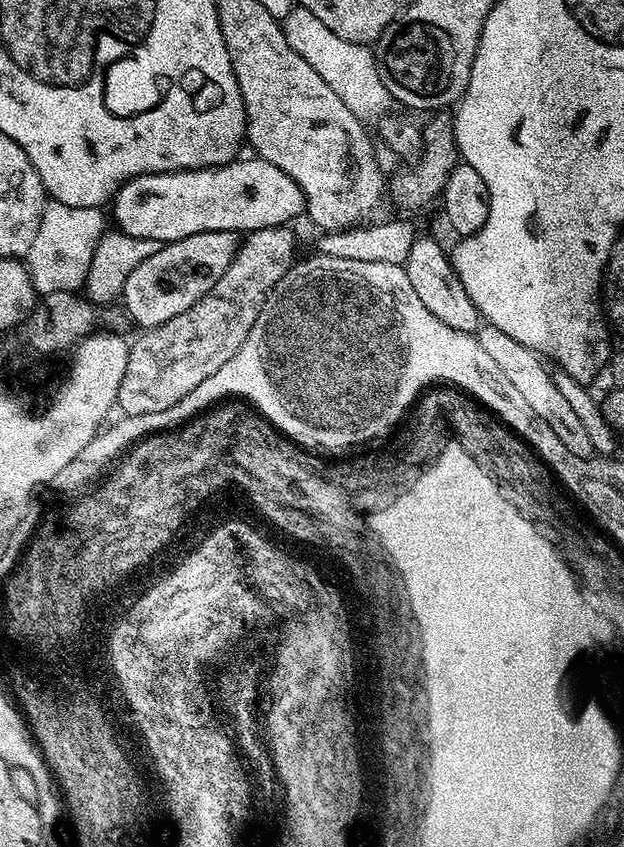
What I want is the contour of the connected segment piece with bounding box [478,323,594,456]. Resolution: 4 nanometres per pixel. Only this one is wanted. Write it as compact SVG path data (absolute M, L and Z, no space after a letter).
M485 323L481 327L478 339L482 350L486 350L486 355L498 365L498 370L502 370L502 374L506 374L506 378L510 378L510 382L514 382L514 386L518 386L518 394L522 394L522 398L526 398L530 410L534 410L534 414L541 416L556 431L558 438L562 438L562 446L566 446L566 450L570 450L570 454L593 455L590 437L586 434L581 419L574 414L573 407L566 402L565 398L562 398L561 391L552 380L553 373L540 353L522 346L522 342L514 342L514 338L510 338L510 334L498 330L489 323Z

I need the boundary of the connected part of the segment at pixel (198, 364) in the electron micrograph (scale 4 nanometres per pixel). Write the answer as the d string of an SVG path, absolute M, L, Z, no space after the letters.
M291 227L263 228L257 232L249 232L239 241L235 258L226 266L226 274L190 306L190 310L182 310L182 314L174 314L170 322L162 322L162 326L141 331L141 336L131 341L126 358L126 374L122 374L122 386L118 386L116 408L125 416L134 414L162 414L162 410L170 410L177 402L182 402L190 390L206 382L210 374L222 370L234 354L246 342L250 330L254 330L254 322L258 322L258 314L266 302L266 298L282 282L285 274L291 270L296 256L296 236Z

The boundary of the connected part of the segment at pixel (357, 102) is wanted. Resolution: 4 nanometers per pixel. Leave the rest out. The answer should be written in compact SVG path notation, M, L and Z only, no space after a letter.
M293 6L289 9L282 17L282 27L286 42L290 42L290 46L294 46L294 50L302 54L302 58L306 58L306 62L310 62L310 66L314 66L318 74L322 74L326 86L330 86L330 90L334 90L334 94L338 94L338 98L342 98L342 102L350 106L350 110L359 120L379 121L389 111L387 108L393 107L392 95L382 82L373 49L369 45L346 42L346 38L338 38L334 30L328 29L305 8Z

